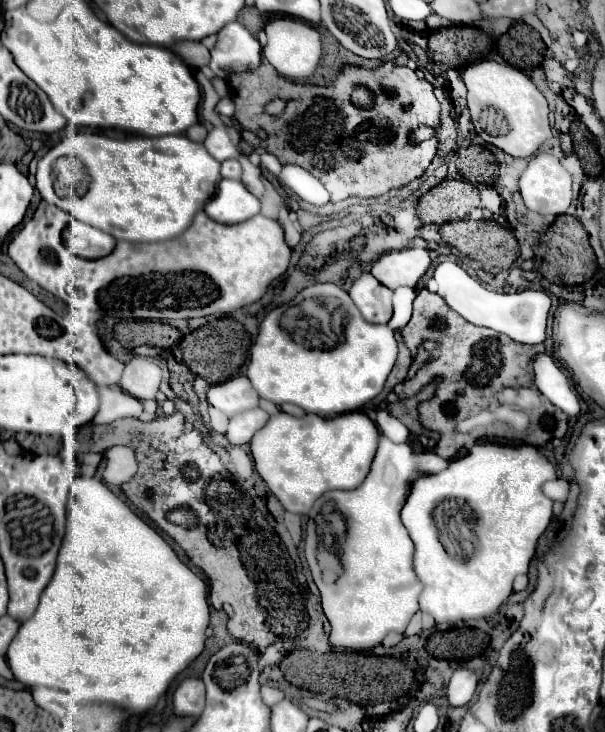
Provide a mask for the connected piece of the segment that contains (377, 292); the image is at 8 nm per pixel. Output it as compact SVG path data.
M363 272L361 278L353 282L349 296L365 320L373 324L387 324L391 320L393 292L387 286L383 286L377 278L373 278L369 272Z

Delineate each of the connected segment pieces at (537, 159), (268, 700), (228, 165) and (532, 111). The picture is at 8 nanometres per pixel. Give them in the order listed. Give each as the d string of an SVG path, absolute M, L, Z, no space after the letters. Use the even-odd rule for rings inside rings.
M535 154L519 178L519 192L529 210L559 216L571 206L571 176L555 156Z
M261 686L261 698L267 706L273 706L279 700L283 700L283 692L277 688L271 688L271 686Z
M227 160L221 164L221 176L223 178L241 178L241 164L237 160Z
M481 60L465 68L463 82L467 86L471 122L475 132L487 144L493 144L515 158L527 158L533 156L547 138L551 138L547 100L521 70L493 60Z

